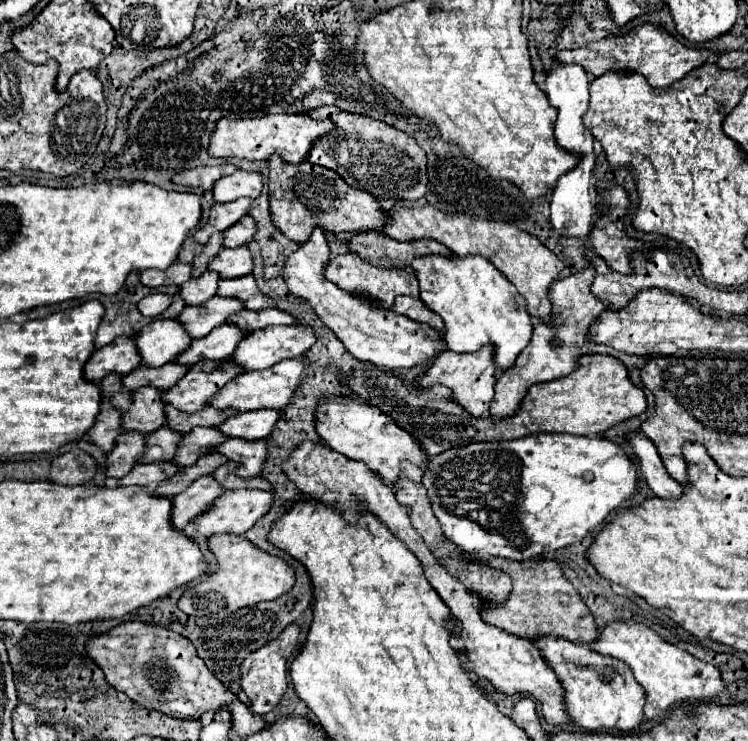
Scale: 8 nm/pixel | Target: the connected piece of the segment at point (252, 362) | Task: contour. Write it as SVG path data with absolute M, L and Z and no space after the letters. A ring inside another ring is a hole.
M274 325L274 327L246 335L238 343L238 349L230 357L230 361L234 361L234 365L242 365L242 371L262 371L262 369L276 365L278 361L302 357L314 345L314 341L316 341L316 337L314 337L310 327L304 327L304 325L288 325L288 327Z

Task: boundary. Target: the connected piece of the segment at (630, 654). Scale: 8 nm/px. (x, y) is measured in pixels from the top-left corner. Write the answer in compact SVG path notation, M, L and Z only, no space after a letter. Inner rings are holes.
M636 621L608 623L604 629L600 629L598 639L592 641L588 647L600 655L608 655L630 665L634 679L642 685L644 695L646 695L646 703L644 703L646 719L658 719L666 715L670 709L682 703L682 699L714 697L724 689L720 671L714 665L704 663L692 657L690 653L662 641L660 635L656 635L652 629Z

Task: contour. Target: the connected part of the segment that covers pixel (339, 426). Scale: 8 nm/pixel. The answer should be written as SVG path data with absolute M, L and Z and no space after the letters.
M326 397L326 401L318 403L318 413L314 423L318 427L318 435L330 449L350 459L366 463L368 469L378 473L388 483L394 483L398 479L398 473L400 473L398 463L404 459L408 459L410 463L422 469L426 465L426 453L418 447L414 437L410 437L404 429L400 429L378 407L360 403L350 397Z

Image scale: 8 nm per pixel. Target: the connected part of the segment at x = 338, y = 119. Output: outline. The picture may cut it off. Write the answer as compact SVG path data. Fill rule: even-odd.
M316 107L310 109L308 115L334 121L338 133L318 137L314 149L306 155L306 161L336 171L346 183L374 195L376 199L420 199L426 193L426 155L414 137L372 117L348 113L338 107Z

